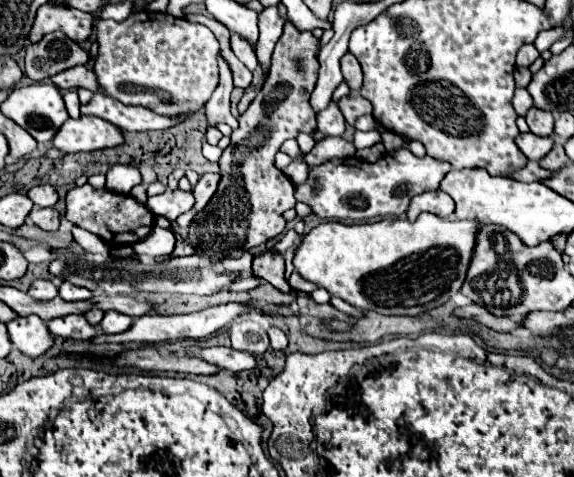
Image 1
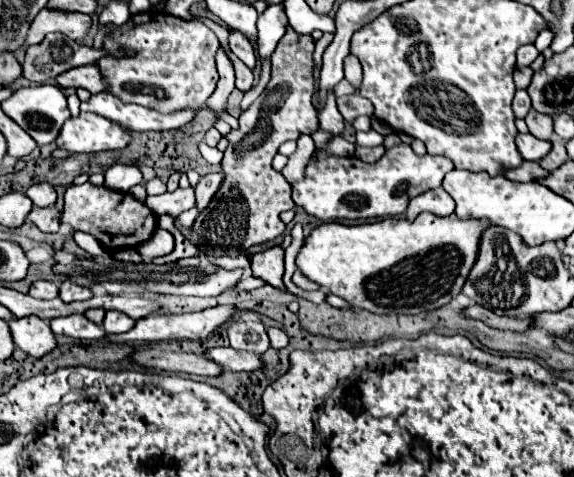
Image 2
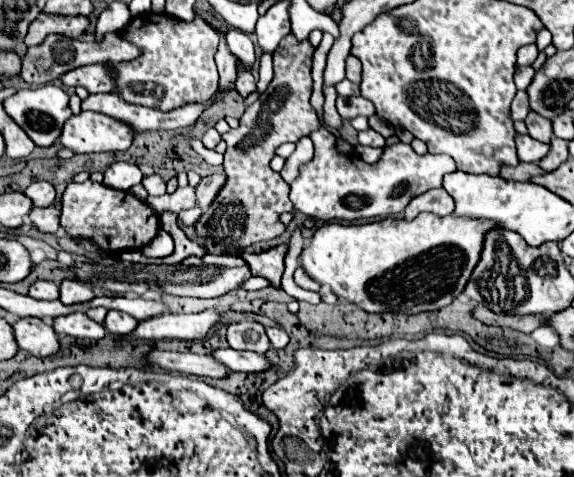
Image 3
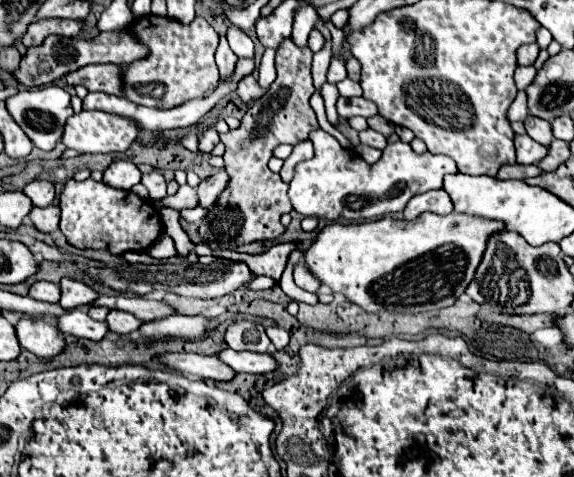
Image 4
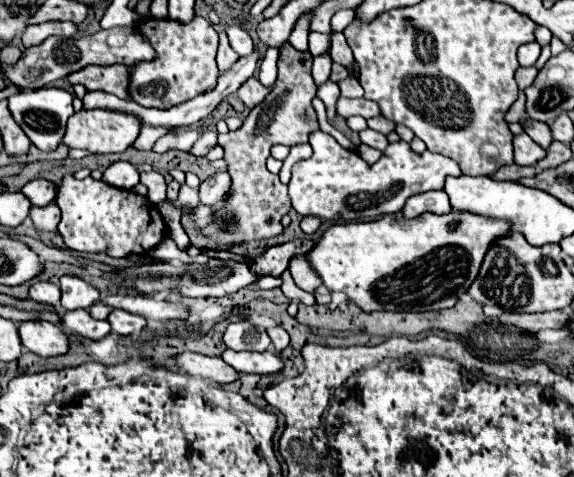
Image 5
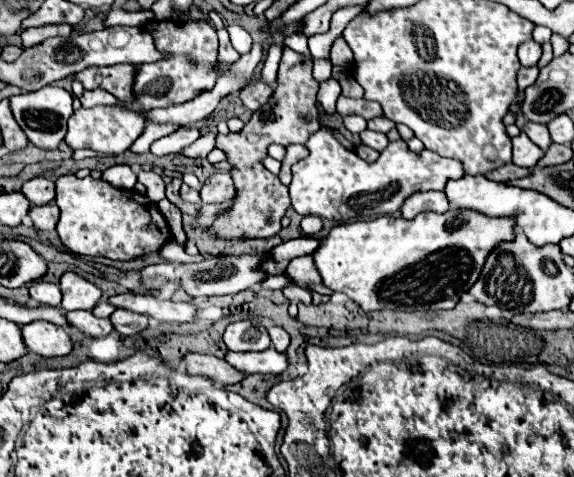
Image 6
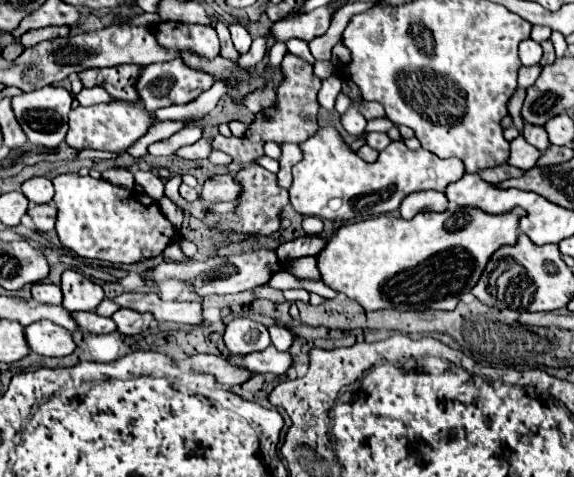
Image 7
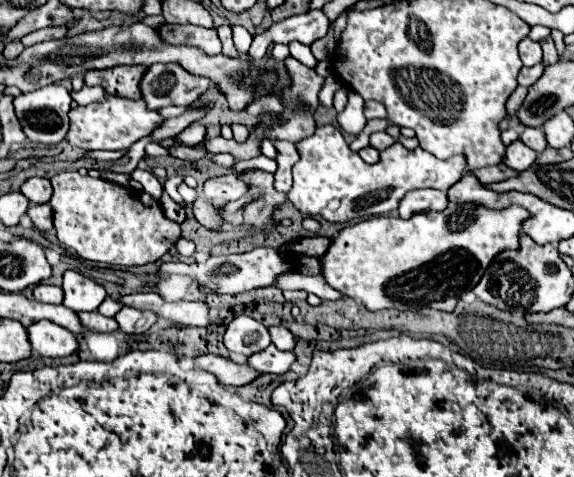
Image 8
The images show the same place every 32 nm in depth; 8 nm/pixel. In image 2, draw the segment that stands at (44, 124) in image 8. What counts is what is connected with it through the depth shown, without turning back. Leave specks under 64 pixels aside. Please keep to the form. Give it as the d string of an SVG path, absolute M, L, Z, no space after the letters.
M44 84L21 88L2 102L4 114L8 114L18 126L22 126L38 144L50 144L56 140L62 124L70 118L70 112L66 108L66 96L56 85Z

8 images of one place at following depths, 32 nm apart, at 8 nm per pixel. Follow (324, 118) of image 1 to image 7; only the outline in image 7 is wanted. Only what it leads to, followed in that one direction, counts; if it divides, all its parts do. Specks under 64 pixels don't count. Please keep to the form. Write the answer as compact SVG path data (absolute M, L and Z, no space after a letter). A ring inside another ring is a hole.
M330 76L322 82L322 88L318 92L318 102L322 108L326 110L334 110L334 102L336 102L336 96L340 94L340 78L336 76ZM331 126L319 128L318 131L302 144L304 158L292 166L294 182L290 186L290 204L302 216L320 216L326 220L360 220L370 216L388 214L400 208L402 200L418 190L446 190L450 182L456 182L464 176L464 164L458 158L438 158L436 154L420 148L416 152L408 150L402 140L392 142L386 150L380 152L380 158L374 164L364 162L356 152L352 152L340 133Z

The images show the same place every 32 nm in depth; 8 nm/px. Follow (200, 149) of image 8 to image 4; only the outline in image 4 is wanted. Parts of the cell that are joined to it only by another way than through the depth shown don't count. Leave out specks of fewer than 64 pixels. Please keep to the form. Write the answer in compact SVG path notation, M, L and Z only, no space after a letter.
M208 128L208 130L200 136L200 148L206 150L206 152L210 152L218 142L220 142L220 136L218 136L218 132L216 132L214 128Z

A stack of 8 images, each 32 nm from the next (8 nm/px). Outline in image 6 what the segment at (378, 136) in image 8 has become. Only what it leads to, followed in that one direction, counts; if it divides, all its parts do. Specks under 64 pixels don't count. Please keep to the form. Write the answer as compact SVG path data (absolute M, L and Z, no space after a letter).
M364 130L364 132L360 134L360 138L362 138L362 142L364 142L366 146L370 146L370 148L374 148L374 150L380 150L380 152L388 146L386 134L380 134L380 132L374 132L374 130Z

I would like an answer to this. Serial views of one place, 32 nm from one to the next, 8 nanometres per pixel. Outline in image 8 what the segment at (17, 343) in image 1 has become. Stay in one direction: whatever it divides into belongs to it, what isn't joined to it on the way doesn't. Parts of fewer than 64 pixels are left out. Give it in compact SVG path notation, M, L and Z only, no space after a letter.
M40 320L36 324L30 324L28 338L32 350L38 352L40 356L50 356L50 358L70 356L78 348L74 334L50 320Z

